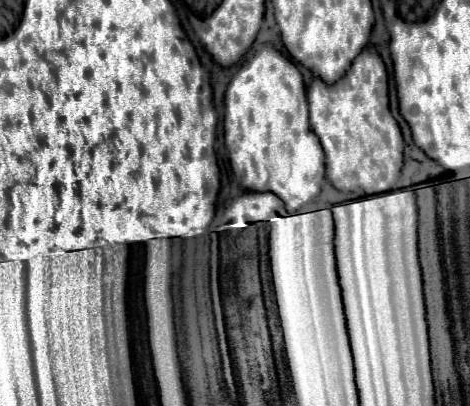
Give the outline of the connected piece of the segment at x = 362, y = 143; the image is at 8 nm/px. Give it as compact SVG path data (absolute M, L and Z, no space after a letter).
M365 47L353 59L349 71L333 85L315 77L307 89L311 129L319 137L327 157L327 179L347 193L385 193L399 179L403 167L403 135L389 111L387 69L373 47Z

